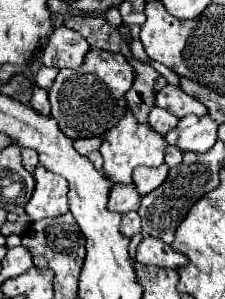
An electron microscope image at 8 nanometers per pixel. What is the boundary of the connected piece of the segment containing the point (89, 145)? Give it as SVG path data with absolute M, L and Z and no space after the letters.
M82 138L82 140L74 140L74 148L76 148L78 154L82 154L82 156L88 156L90 152L98 150L100 144L102 144L100 138Z

